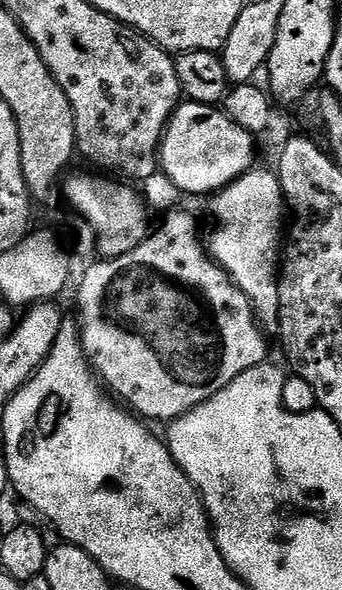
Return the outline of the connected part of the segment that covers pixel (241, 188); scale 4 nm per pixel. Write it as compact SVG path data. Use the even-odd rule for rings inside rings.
M254 166L244 172L238 180L222 188L212 197L213 233L207 236L207 251L228 276L247 294L253 310L257 314L260 327L266 333L276 333L281 326L279 318L279 265L283 260L283 224L281 215L286 215L285 197L281 194L281 182L276 171Z

